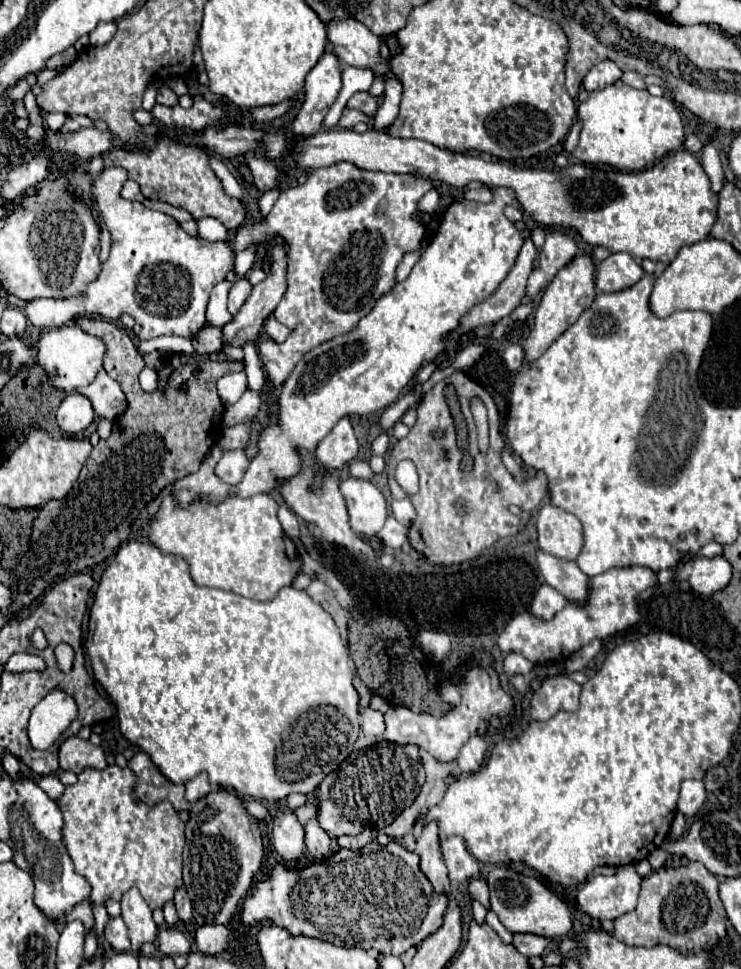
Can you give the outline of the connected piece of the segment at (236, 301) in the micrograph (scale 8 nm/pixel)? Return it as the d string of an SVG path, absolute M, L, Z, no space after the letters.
M238 278L238 280L234 282L234 286L232 286L230 294L228 294L228 312L230 312L230 314L236 314L236 312L238 312L238 308L240 308L240 306L244 304L244 300L248 298L250 290L252 290L252 286L250 286L250 282L248 282L246 278Z

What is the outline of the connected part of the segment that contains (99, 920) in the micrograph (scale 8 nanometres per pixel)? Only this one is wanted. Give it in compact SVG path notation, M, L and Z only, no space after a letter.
M92 904L92 912L94 912L94 920L96 920L96 930L104 930L104 926L108 922L106 908L102 904Z

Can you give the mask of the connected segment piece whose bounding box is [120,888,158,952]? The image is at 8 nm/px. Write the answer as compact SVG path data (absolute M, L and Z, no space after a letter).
M130 888L122 900L122 918L128 926L128 934L130 934L130 942L132 942L132 950L140 950L140 946L144 942L154 942L156 934L158 934L158 926L152 920L152 910L148 908L146 900L140 896L138 888Z

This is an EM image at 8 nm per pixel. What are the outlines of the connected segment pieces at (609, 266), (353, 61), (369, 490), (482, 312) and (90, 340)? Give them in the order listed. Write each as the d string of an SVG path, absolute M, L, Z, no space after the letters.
M616 252L598 264L596 288L606 294L622 292L622 290L632 288L644 276L646 272L638 260L634 260L626 252Z
M336 18L330 20L326 26L328 26L328 40L340 62L360 68L372 68L380 76L390 72L388 60L382 60L378 54L380 38L372 34L362 22L354 18L344 20Z
M360 478L340 482L340 492L348 506L350 528L360 536L374 536L388 518L388 502L384 494L370 480Z
M526 238L524 246L520 248L518 260L516 260L514 268L510 270L510 274L506 276L506 280L500 284L500 288L488 300L474 306L474 310L464 316L460 328L452 334L450 342L454 342L456 336L460 332L466 332L468 328L494 324L494 322L500 322L502 318L508 318L514 312L514 308L520 306L520 300L524 298L524 288L526 288L528 276L534 268L534 260L538 256L540 256L540 250L534 246L532 238Z
M62 326L46 332L38 338L36 346L38 346L38 364L44 368L50 386L66 394L74 392L76 388L88 386L96 378L98 370L102 370L102 358L106 350L104 344L96 336L90 336L76 326Z

